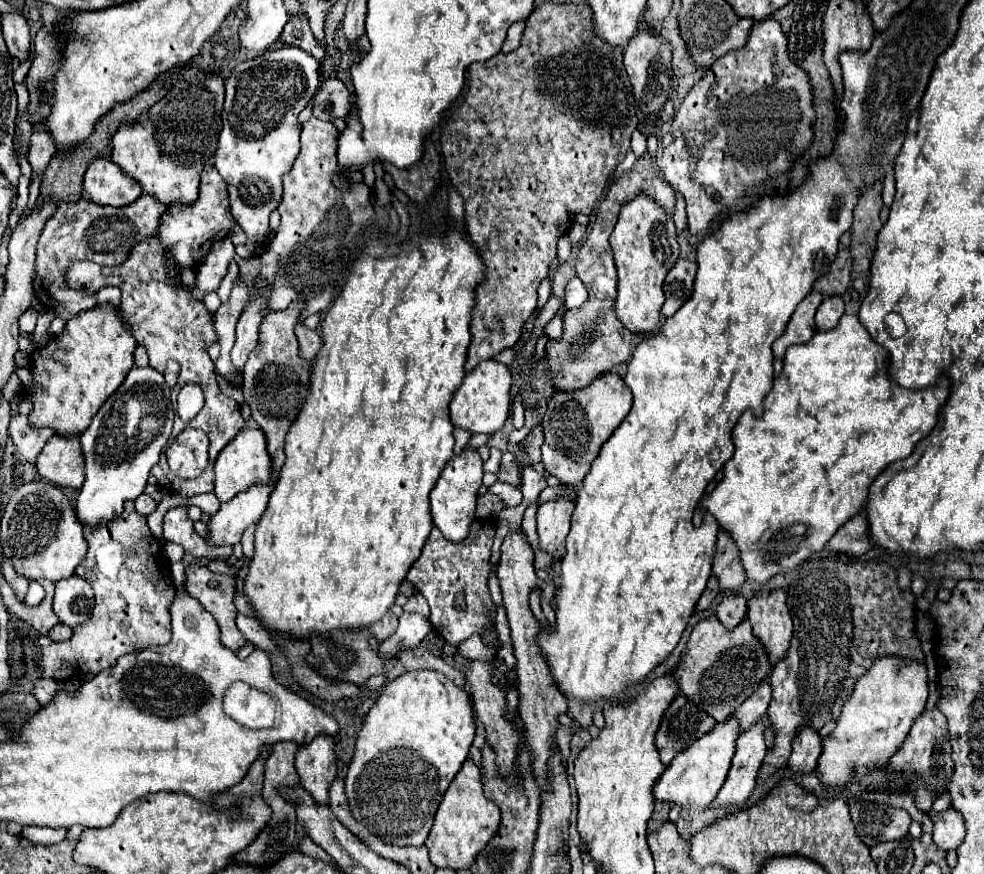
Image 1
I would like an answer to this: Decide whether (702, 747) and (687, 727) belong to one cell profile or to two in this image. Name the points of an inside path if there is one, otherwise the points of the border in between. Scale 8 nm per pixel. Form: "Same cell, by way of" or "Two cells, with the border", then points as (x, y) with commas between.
Two cells, with the border (666, 765), (669, 765), (679, 752), (682, 752), (689, 744), (692, 744), (692, 741), (709, 732), (716, 723)

